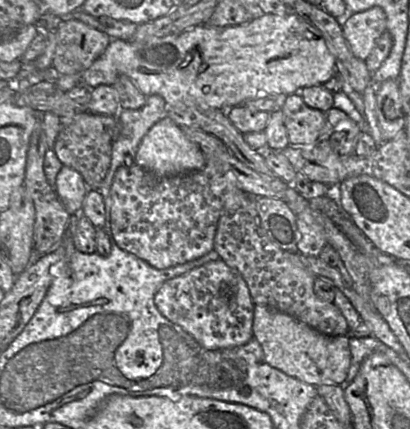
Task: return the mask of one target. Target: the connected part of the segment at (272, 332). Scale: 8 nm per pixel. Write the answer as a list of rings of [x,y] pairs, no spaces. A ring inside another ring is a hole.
[[[255,305],[253,336],[261,344],[269,365],[300,381],[319,387],[340,385],[347,377],[351,364],[347,335],[328,336],[271,306]]]

